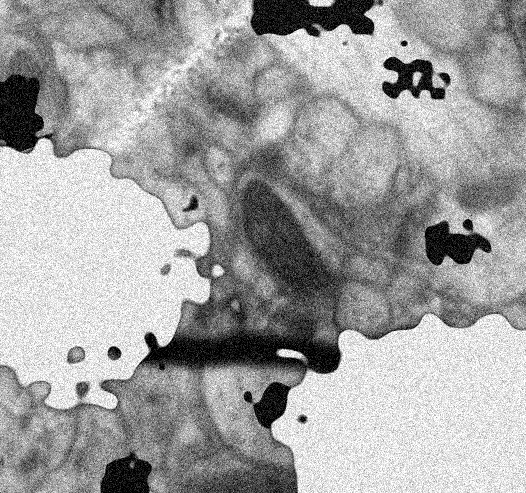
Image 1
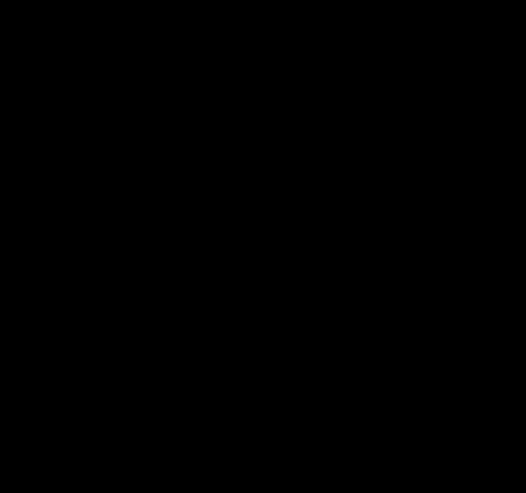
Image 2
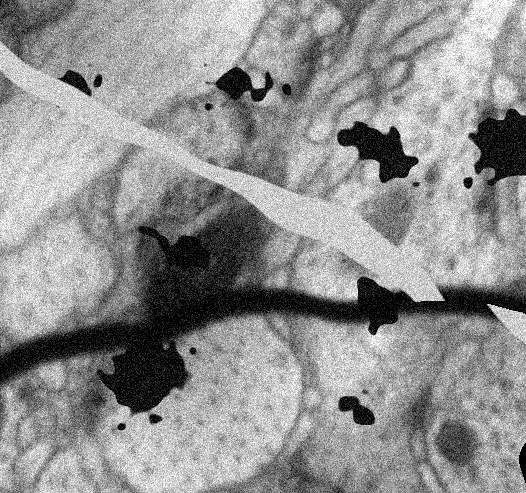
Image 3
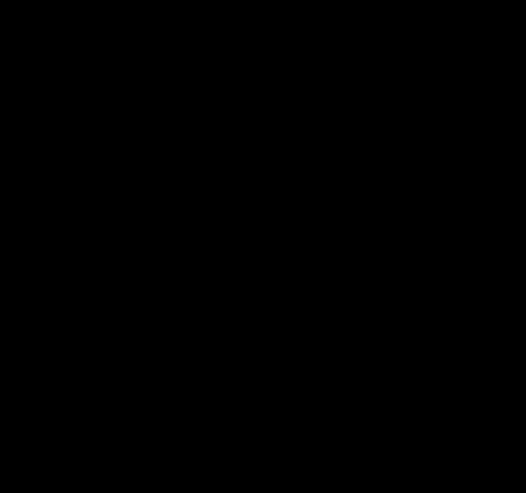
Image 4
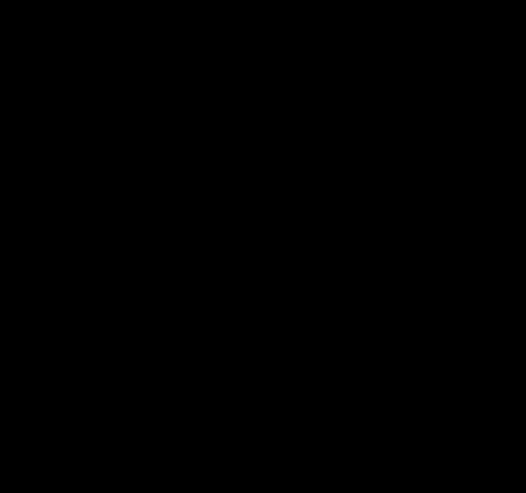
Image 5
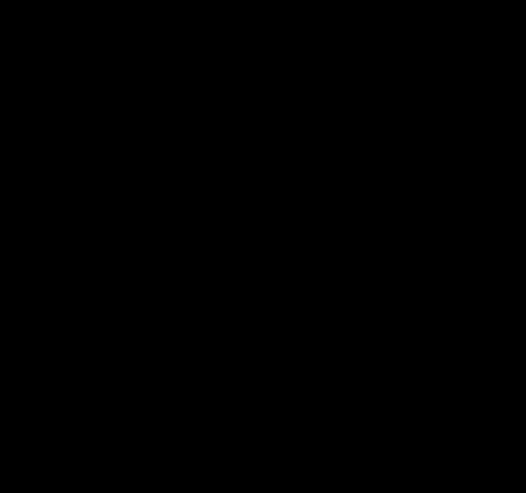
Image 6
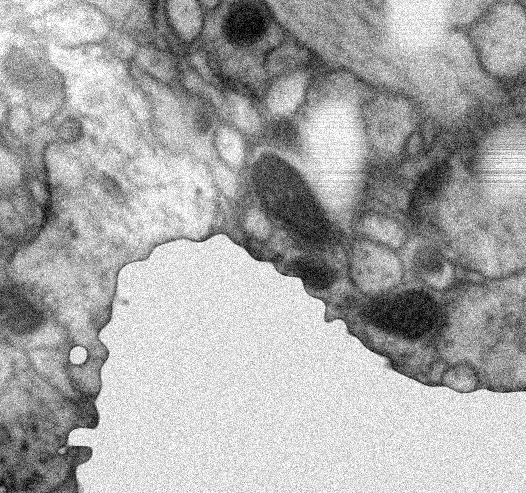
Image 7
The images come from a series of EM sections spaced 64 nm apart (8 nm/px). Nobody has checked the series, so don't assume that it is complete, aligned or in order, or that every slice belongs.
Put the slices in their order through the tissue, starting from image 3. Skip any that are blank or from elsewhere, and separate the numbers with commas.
3, 1, 7

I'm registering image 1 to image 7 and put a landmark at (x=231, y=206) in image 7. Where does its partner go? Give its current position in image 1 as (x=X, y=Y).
(x=219, y=238)

